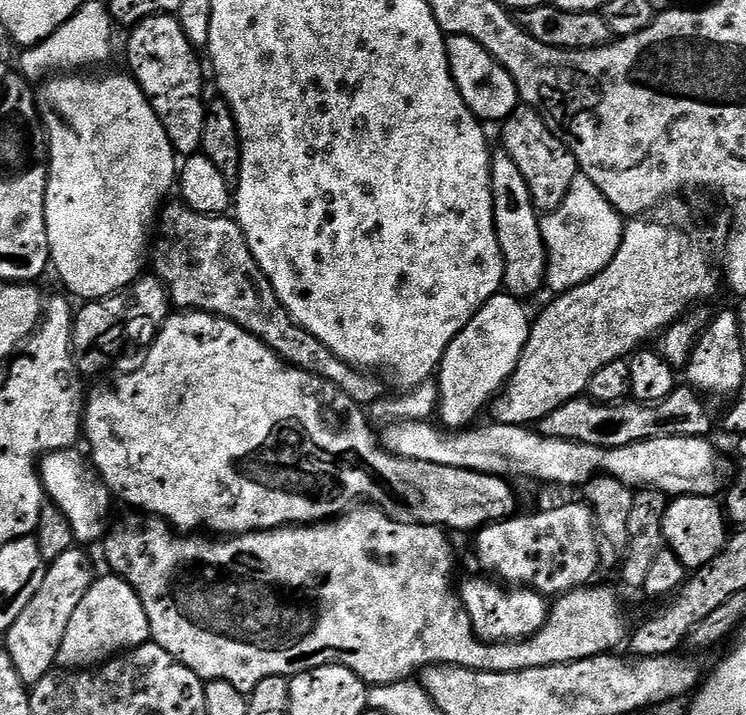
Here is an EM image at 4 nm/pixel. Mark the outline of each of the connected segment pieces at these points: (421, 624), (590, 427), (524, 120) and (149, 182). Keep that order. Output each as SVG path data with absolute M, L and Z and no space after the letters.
M356 506L339 518L323 521L319 524L298 524L282 528L270 528L267 532L245 532L243 536L227 538L209 538L204 534L181 534L173 529L167 520L161 520L151 514L128 514L125 520L113 523L109 527L103 541L104 556L113 573L122 580L127 580L142 602L142 610L146 610L146 618L152 631L151 643L162 646L166 654L170 654L182 666L186 666L195 676L207 682L209 680L225 680L230 682L239 692L245 694L254 690L262 678L287 676L289 678L309 672L312 668L337 664L346 666L358 674L358 678L369 686L393 684L399 680L415 677L421 670L432 664L453 664L479 672L494 674L510 674L542 666L569 664L586 658L602 656L616 650L620 643L627 641L630 627L624 621L624 612L620 609L620 600L612 588L596 588L585 586L565 592L551 601L548 617L534 635L525 640L505 640L498 644L486 644L478 638L470 618L466 614L457 589L452 588L452 548L448 545L449 533L443 528L435 528L429 524L404 524L401 520L388 515L383 508L375 506Z
M678 386L662 402L641 404L639 400L626 399L619 404L603 404L591 398L577 398L550 410L546 418L538 421L538 431L546 438L562 438L586 446L617 448L650 438L707 437L712 428L712 412L697 389Z
M517 106L502 121L499 128L500 140L504 143L501 144L503 151L508 152L510 158L514 158L522 178L526 178L526 187L530 190L530 198L537 213L547 214L558 210L566 194L570 194L570 186L578 174L576 159L566 146L566 142L562 142L562 138L558 138L558 134L554 134L554 130L546 126L538 110L527 106Z
M56 74L45 79L35 89L36 105L40 120L48 137L48 185L46 186L46 230L48 231L48 251L50 264L60 275L60 280L69 288L73 297L81 296L81 301L101 300L103 296L113 296L121 288L127 288L141 275L140 259L145 259L150 248L150 233L157 223L162 205L169 199L168 191L173 191L178 180L178 153L172 148L170 138L146 94L136 85L131 75L124 76L84 76L88 74Z

